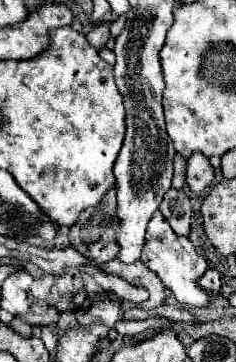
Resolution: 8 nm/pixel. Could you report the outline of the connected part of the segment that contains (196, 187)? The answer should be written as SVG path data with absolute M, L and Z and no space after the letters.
M196 151L196 153L190 155L186 183L190 185L190 189L194 193L202 193L212 183L214 176L215 170L208 157L204 157L200 151Z

